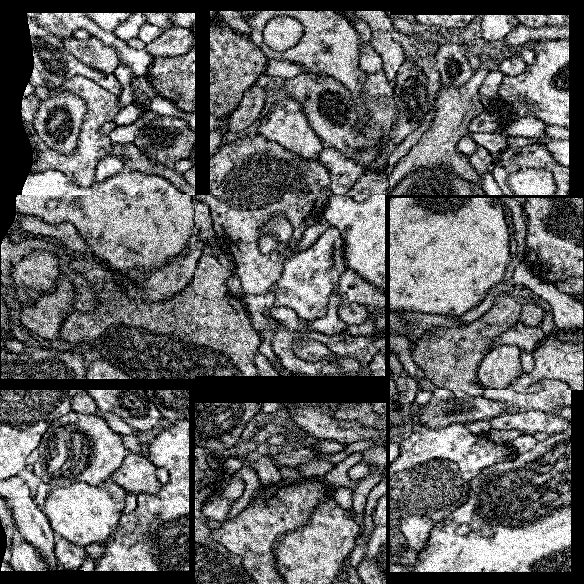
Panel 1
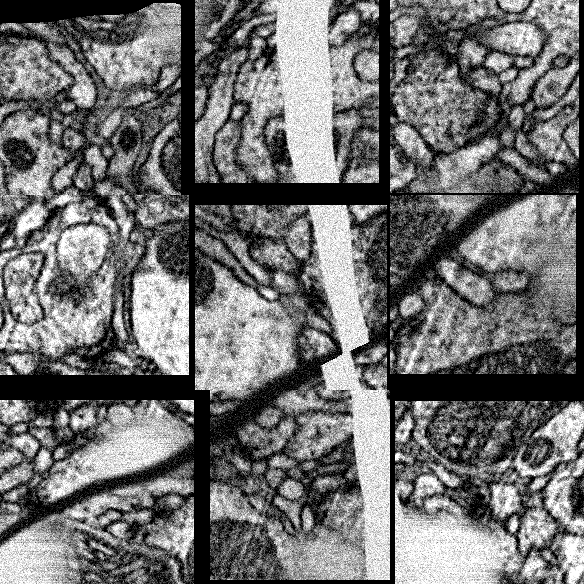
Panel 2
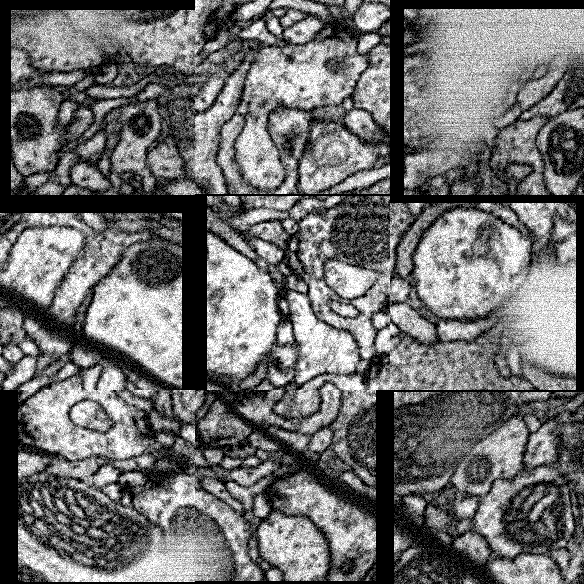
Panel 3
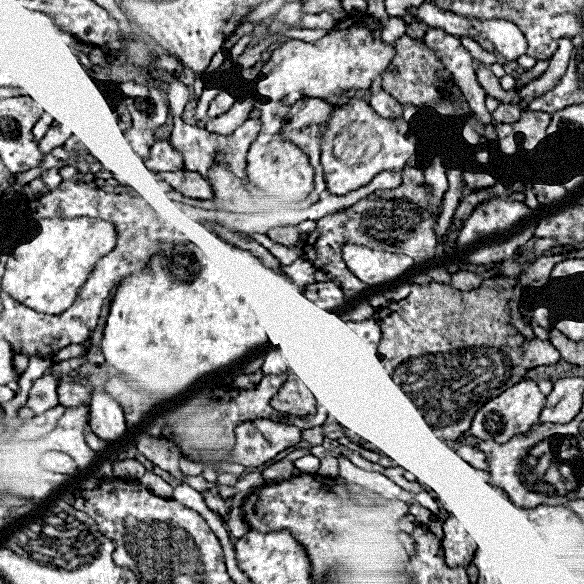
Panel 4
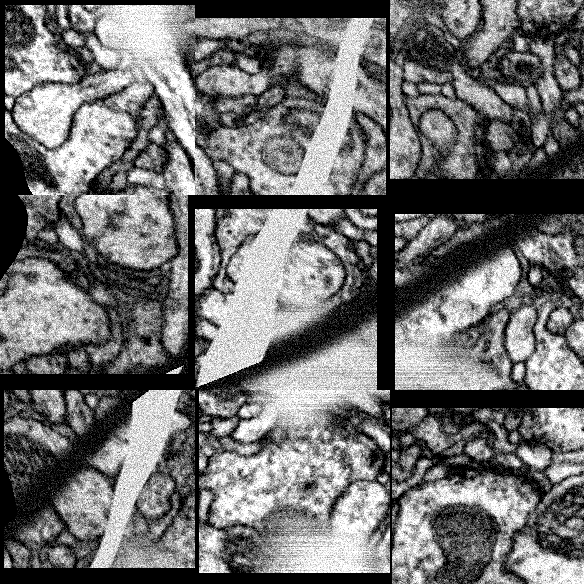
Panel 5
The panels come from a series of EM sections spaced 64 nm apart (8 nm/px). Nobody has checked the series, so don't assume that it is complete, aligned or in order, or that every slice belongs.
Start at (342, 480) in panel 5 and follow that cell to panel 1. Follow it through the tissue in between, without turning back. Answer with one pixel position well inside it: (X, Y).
(283, 507)

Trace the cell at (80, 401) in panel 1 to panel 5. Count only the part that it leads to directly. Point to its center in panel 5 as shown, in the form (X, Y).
(81, 419)

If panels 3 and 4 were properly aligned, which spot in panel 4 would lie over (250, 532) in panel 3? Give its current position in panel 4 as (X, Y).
(232, 550)

